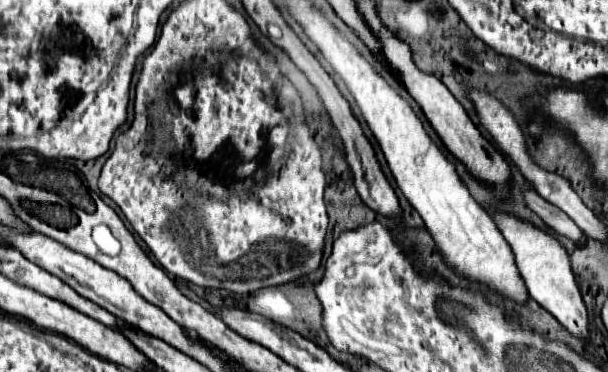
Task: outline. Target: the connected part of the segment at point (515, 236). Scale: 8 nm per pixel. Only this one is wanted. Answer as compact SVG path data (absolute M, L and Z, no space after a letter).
M492 214L494 222L498 224L500 232L504 234L506 242L512 246L512 252L516 256L516 264L518 270L528 286L530 296L542 306L546 308L552 316L558 318L558 322L576 338L580 340L588 340L590 338L590 320L588 320L588 310L582 302L576 278L570 270L570 260L566 250L562 248L562 244L548 236L546 232L542 232L540 228L536 228L534 224L516 220L514 216L508 214Z

